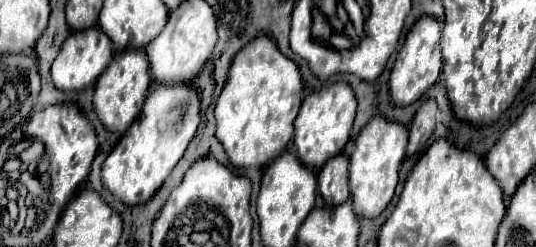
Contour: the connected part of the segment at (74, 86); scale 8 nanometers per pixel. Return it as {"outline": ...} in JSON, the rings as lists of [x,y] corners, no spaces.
{"outline":[[[92,27],[92,29],[86,29],[86,31],[70,33],[68,39],[64,41],[58,57],[52,63],[54,85],[60,91],[80,91],[80,89],[86,89],[88,85],[98,81],[100,73],[104,73],[104,69],[108,67],[110,59],[112,59],[112,41],[102,33],[100,27]]]}

